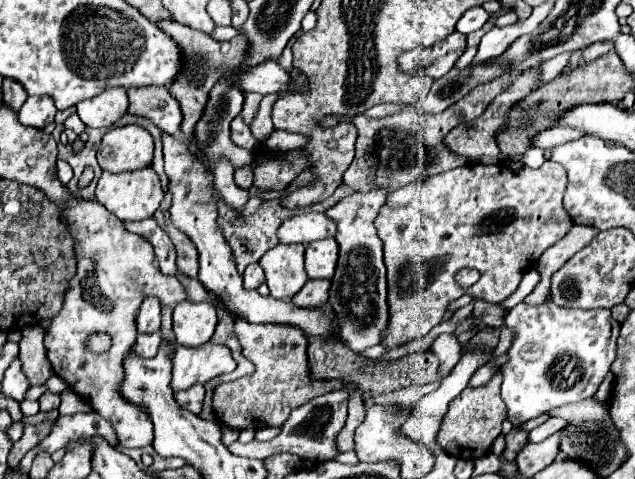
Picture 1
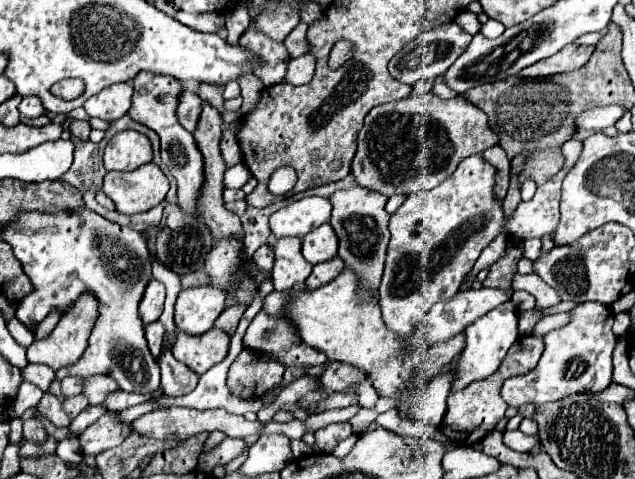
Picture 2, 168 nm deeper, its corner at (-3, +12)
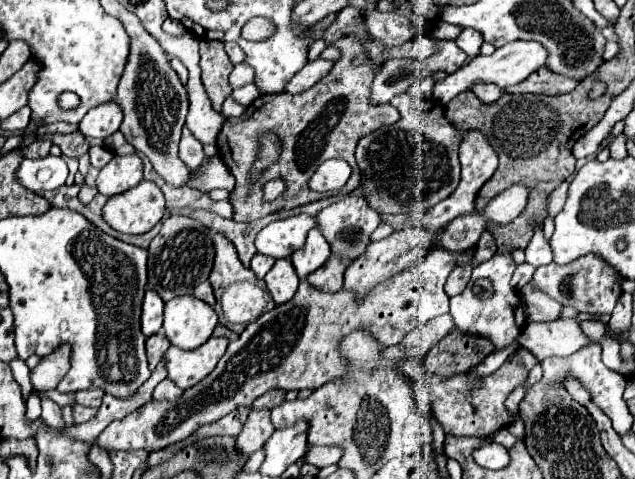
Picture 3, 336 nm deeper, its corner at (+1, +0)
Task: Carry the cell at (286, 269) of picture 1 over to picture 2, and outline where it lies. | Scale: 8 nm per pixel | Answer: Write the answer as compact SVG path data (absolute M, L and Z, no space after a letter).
M295 236L279 238L271 248L275 254L275 264L271 270L275 290L289 290L297 284L303 284L313 266L301 254L301 240Z

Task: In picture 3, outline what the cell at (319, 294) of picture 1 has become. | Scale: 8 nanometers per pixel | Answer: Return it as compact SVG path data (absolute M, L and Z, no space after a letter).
M331 256L319 270L315 270L313 274L307 276L307 282L313 284L315 288L321 288L323 292L337 292L343 288L343 272L345 272L345 264L339 256Z

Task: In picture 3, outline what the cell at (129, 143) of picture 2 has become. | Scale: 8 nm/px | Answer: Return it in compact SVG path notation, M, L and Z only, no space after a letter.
M137 154L115 156L97 176L97 192L103 196L121 194L143 180L143 162Z

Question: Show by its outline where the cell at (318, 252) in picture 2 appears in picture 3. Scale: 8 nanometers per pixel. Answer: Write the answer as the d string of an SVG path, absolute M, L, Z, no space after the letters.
M313 228L307 236L305 246L301 250L295 250L289 256L289 260L291 260L297 276L305 278L311 272L315 272L317 268L321 268L329 256L331 256L329 242L325 240L325 236L317 228Z

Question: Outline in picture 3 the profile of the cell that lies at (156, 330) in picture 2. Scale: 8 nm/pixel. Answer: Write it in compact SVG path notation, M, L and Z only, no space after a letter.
M163 332L153 334L147 338L147 358L149 358L149 370L155 370L155 366L161 362L165 350L169 348L169 340L165 338Z

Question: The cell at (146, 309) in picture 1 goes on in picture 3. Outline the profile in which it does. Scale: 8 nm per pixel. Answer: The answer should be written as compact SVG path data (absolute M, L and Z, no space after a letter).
M147 290L143 298L143 314L141 314L141 326L145 336L153 336L161 330L163 324L163 300L157 296L157 292Z

